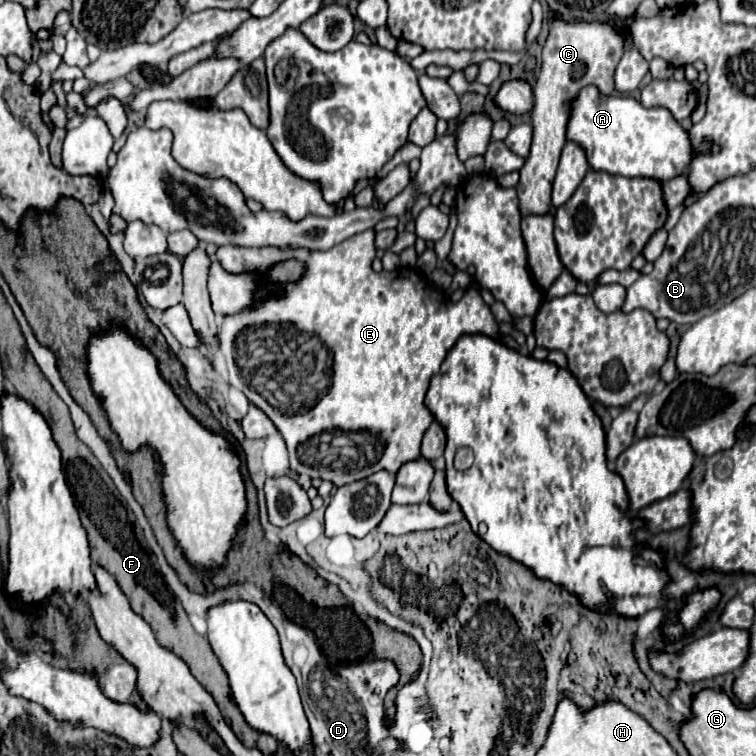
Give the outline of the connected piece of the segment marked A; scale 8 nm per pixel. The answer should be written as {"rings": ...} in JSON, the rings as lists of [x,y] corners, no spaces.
{"rings":[[[583,88],[575,100],[575,108],[571,110],[571,124],[567,124],[567,140],[573,140],[585,148],[589,166],[593,170],[619,174],[625,178],[651,178],[661,184],[677,176],[687,176],[689,164],[697,156],[697,152],[691,148],[689,130],[685,130],[667,108],[645,108],[631,96],[603,98],[597,88]]]}

